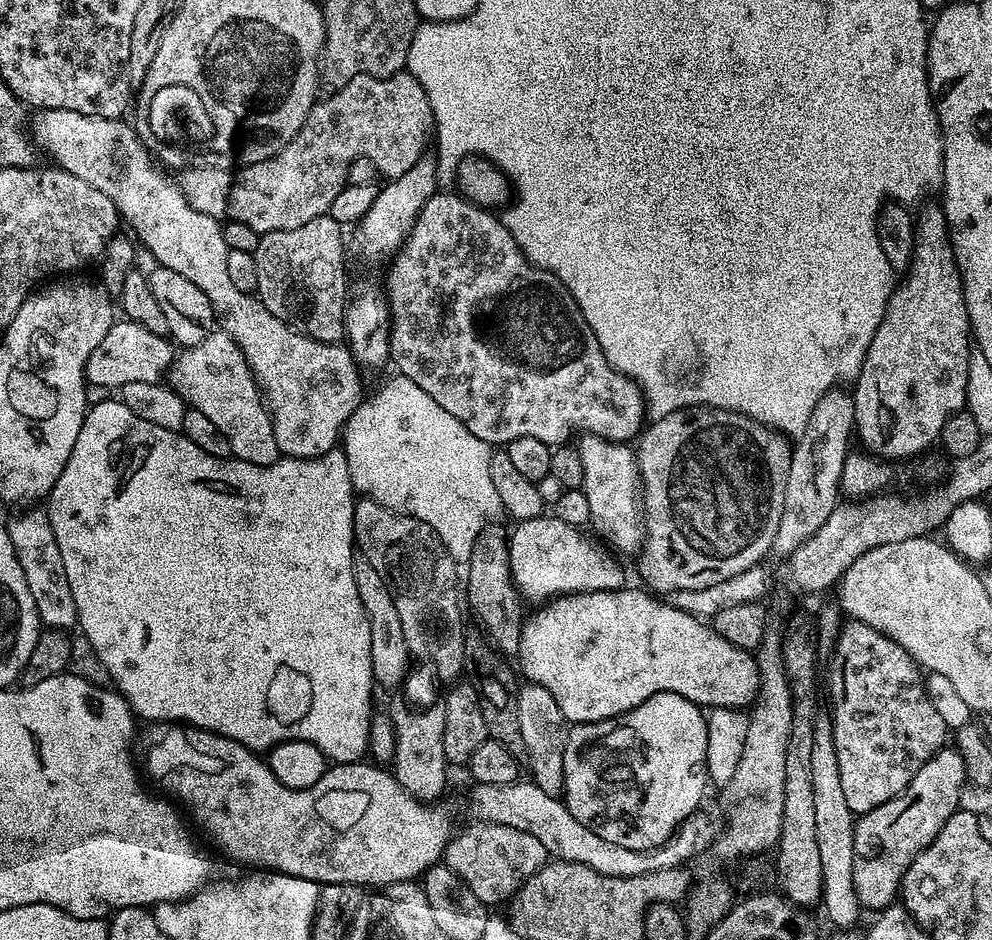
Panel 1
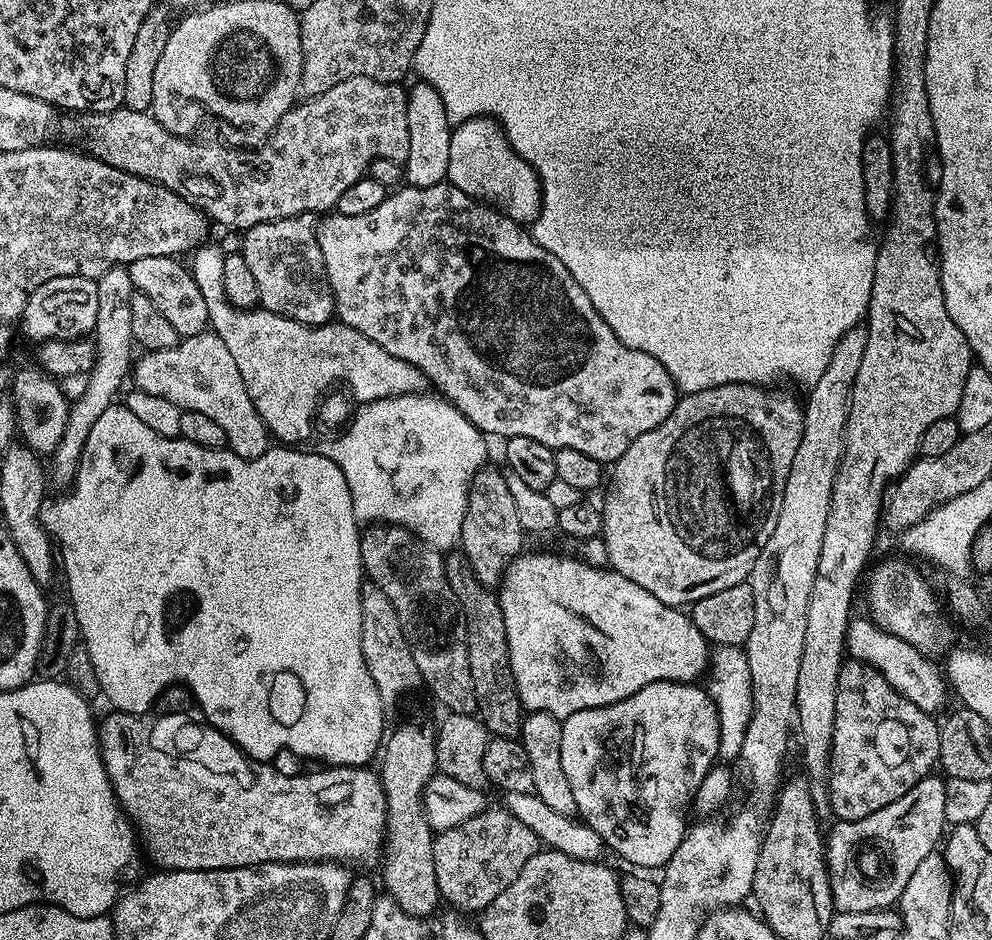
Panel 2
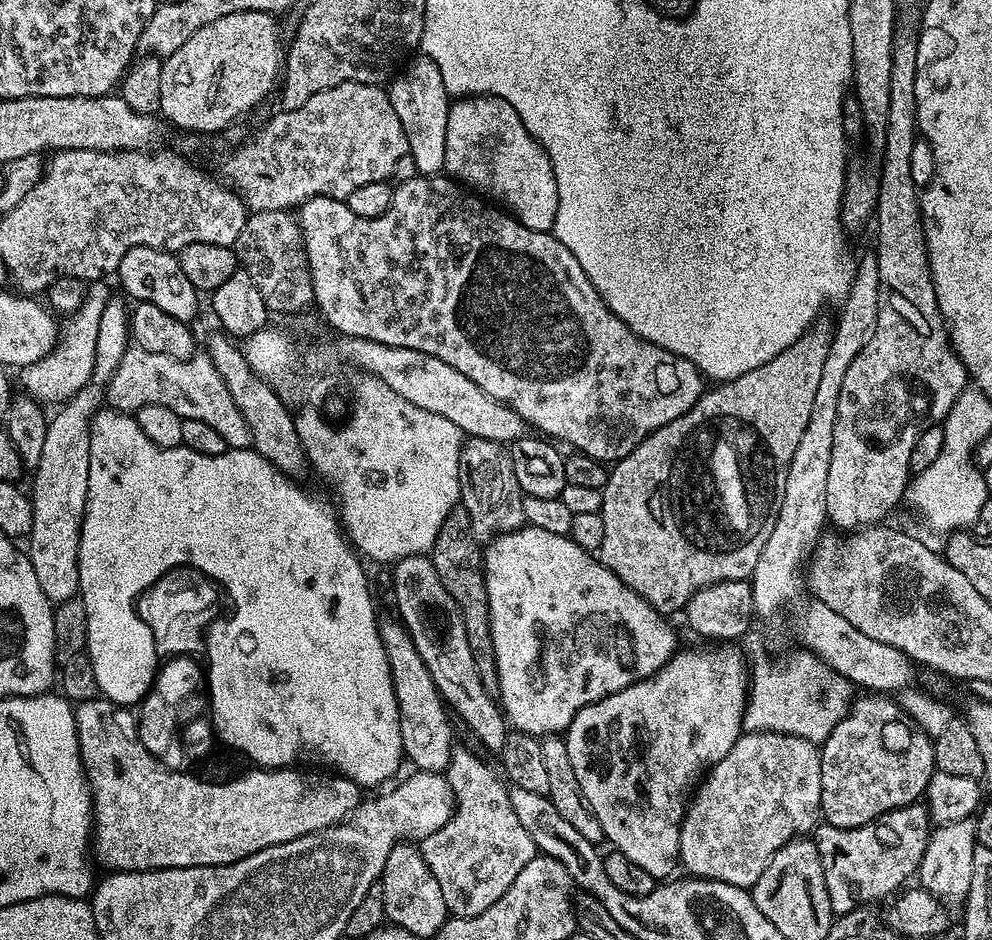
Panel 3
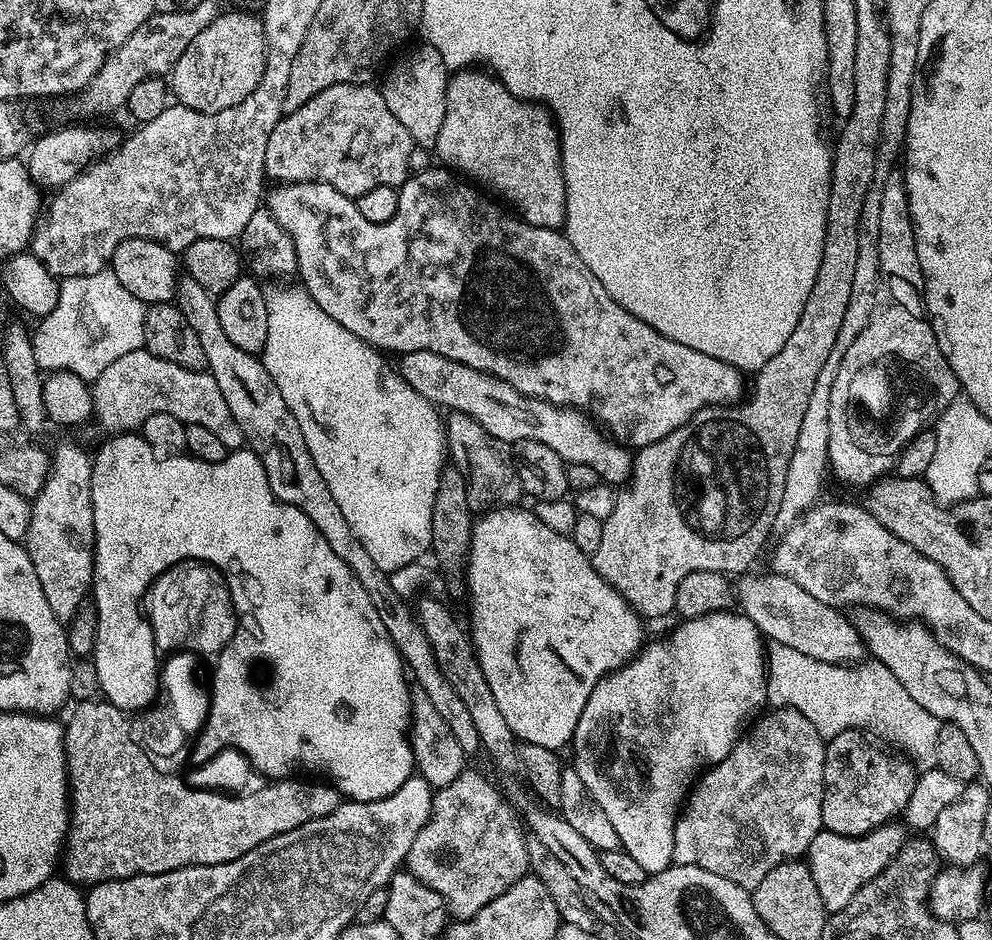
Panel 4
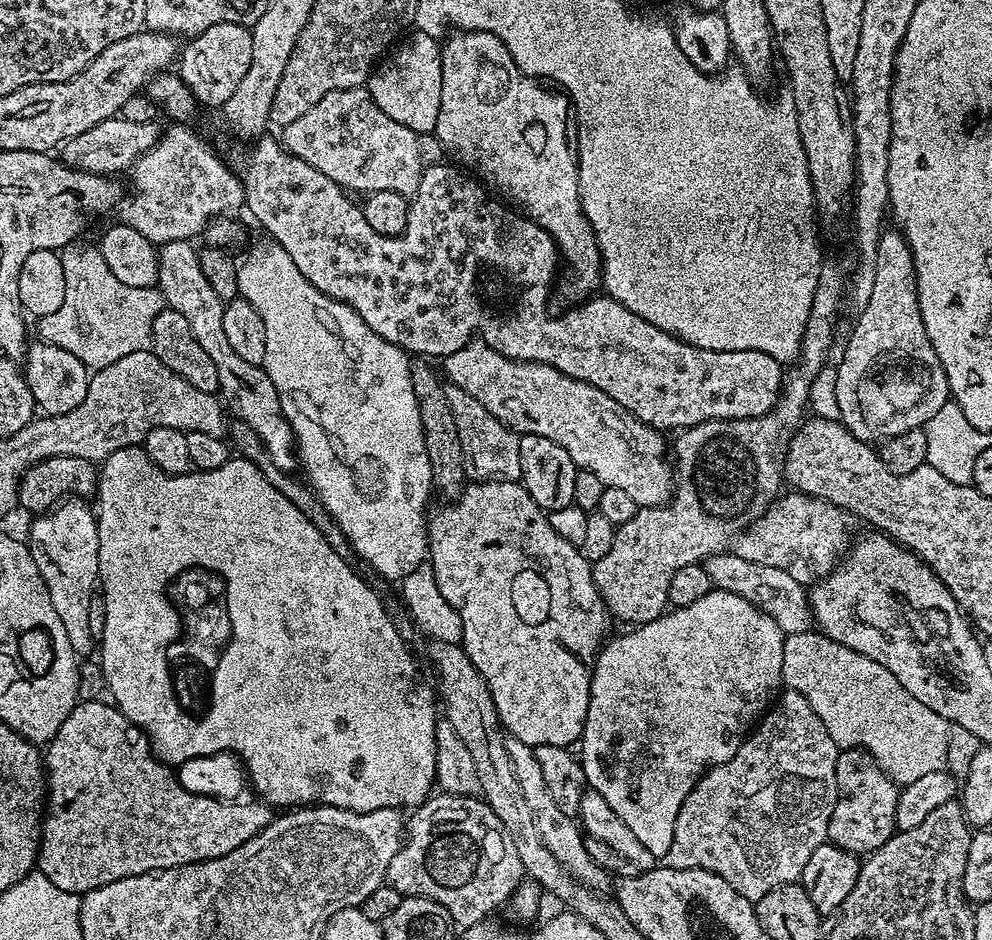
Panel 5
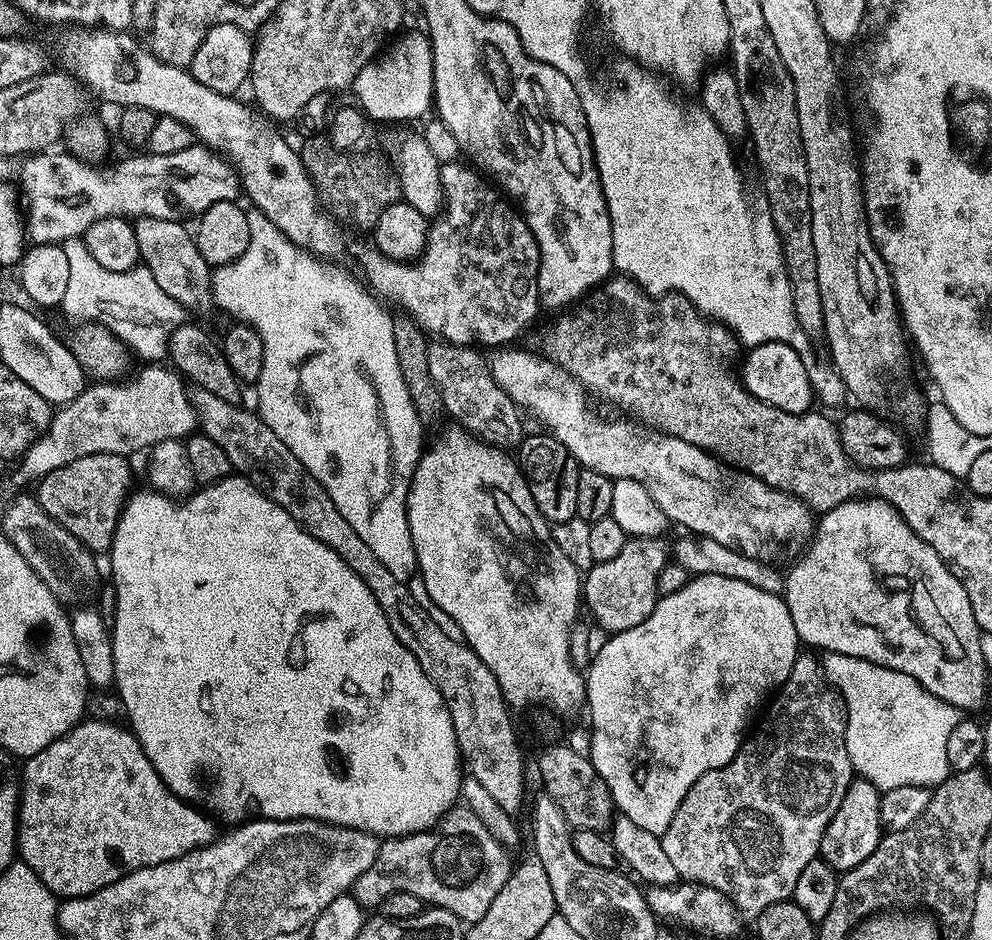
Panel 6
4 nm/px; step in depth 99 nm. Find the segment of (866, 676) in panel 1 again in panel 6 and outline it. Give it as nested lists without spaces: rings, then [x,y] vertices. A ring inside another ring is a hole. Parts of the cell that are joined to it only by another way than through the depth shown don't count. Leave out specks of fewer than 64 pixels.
[[[853,778],[846,790],[846,798],[842,798],[842,806],[838,806],[834,818],[830,818],[826,834],[822,834],[819,859],[826,861],[838,874],[849,872],[854,866],[866,862],[885,835],[880,809],[881,795],[880,789],[870,781]]]

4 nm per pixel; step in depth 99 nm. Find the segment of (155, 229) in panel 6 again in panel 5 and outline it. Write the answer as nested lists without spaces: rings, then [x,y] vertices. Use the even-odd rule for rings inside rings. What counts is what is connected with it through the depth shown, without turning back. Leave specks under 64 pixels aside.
[[[174,240],[162,246],[159,253],[158,292],[164,295],[164,304],[173,308],[186,322],[190,322],[190,330],[194,330],[194,338],[202,345],[202,350],[210,354],[214,366],[218,366],[220,382],[219,395],[226,401],[227,407],[237,412],[239,419],[260,435],[264,441],[264,451],[268,453],[271,463],[281,470],[292,470],[298,464],[298,449],[296,435],[288,425],[284,411],[280,409],[280,395],[265,374],[263,367],[258,364],[245,362],[230,346],[226,339],[226,330],[222,326],[222,314],[225,302],[214,292],[210,282],[206,280],[200,255],[197,248],[189,240]]]

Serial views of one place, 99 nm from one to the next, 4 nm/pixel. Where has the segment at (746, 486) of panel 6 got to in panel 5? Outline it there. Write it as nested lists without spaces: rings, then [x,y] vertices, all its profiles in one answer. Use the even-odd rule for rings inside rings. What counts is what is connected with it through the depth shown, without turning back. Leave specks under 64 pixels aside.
[[[474,338],[462,350],[454,350],[454,354],[443,357],[443,375],[448,384],[457,384],[466,390],[490,414],[494,414],[503,424],[516,429],[521,434],[538,434],[542,438],[550,438],[550,442],[558,442],[570,458],[574,458],[577,469],[598,474],[605,488],[621,488],[630,494],[630,498],[638,506],[659,506],[668,503],[674,492],[674,468],[664,457],[665,433],[658,428],[651,428],[632,412],[627,412],[621,404],[614,402],[610,394],[598,390],[581,380],[562,374],[549,364],[536,364],[533,360],[511,360],[498,350],[494,350],[482,339]],[[795,490],[789,493],[789,496],[784,494],[773,500],[762,515],[749,523],[752,525],[745,532],[743,529],[735,537],[734,550],[746,558],[746,562],[758,562],[758,566],[774,566],[777,570],[786,570],[790,578],[811,586],[821,576],[828,575],[845,555],[850,516],[822,498],[807,496],[805,492]]]

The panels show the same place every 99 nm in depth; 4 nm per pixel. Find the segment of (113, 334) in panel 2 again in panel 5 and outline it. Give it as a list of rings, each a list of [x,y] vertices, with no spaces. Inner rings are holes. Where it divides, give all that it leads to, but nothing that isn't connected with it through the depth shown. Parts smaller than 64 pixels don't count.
[[[69,497],[60,504],[55,505],[47,512],[37,515],[30,528],[28,545],[35,565],[44,581],[46,582],[47,593],[50,594],[54,610],[57,611],[66,629],[66,636],[70,640],[71,648],[76,652],[77,657],[86,658],[96,648],[96,633],[90,630],[90,602],[95,599],[99,574],[98,570],[98,534],[95,511],[87,505],[88,502],[81,497]]]

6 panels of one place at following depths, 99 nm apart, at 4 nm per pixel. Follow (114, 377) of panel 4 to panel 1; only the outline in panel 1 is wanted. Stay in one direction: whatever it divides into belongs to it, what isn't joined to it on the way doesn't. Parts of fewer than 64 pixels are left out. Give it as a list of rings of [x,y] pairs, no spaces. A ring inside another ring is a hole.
[[[217,330],[202,338],[202,342],[198,342],[193,348],[184,348],[181,353],[181,356],[179,353],[172,361],[171,387],[184,399],[185,405],[202,410],[202,414],[206,414],[206,418],[210,418],[210,422],[214,422],[214,426],[218,426],[218,430],[226,434],[232,447],[232,456],[258,466],[273,464],[275,460],[281,459],[278,442],[274,436],[272,413],[268,410],[262,389],[257,384],[256,377],[253,376],[240,347],[224,331]]]

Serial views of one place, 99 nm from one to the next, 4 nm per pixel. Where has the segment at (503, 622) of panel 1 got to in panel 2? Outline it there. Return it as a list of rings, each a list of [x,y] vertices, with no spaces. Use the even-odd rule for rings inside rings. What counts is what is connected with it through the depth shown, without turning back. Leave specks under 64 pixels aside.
[[[491,466],[481,468],[472,479],[468,491],[468,505],[464,511],[459,543],[478,582],[495,589],[504,579],[504,571],[509,564],[521,555],[525,547],[524,539],[526,533],[522,522],[518,522],[518,510],[514,510],[514,498],[510,495],[510,486],[506,486],[505,473]]]

